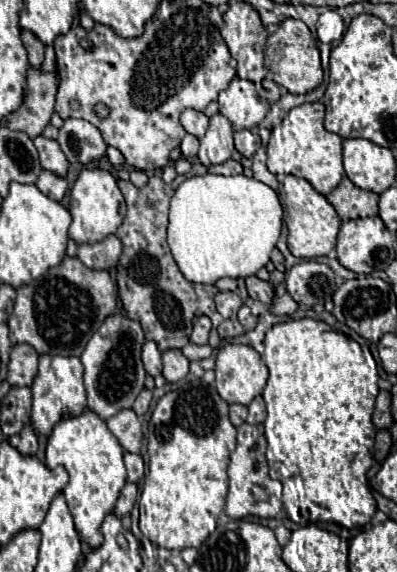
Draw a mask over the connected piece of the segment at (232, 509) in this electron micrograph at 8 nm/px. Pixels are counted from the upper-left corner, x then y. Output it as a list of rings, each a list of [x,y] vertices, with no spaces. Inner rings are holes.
[[[241,424],[241,428],[237,428],[237,448],[231,454],[231,462],[227,468],[229,494],[227,494],[227,506],[225,506],[227,516],[233,520],[241,520],[247,516],[277,518],[277,514],[283,508],[281,482],[269,478],[265,448],[267,448],[267,440],[263,434],[263,424],[253,424],[253,426]]]

